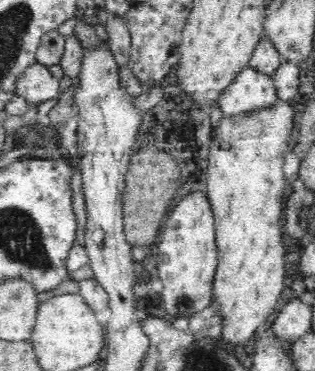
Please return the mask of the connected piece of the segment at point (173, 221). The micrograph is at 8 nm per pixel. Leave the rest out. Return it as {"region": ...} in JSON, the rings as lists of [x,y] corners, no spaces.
{"region":[[[207,190],[192,191],[184,196],[168,213],[162,239],[157,252],[157,271],[163,285],[161,294],[162,304],[168,314],[175,317],[188,317],[202,311],[213,303],[214,277],[218,269],[218,242],[216,242],[216,221],[212,211],[212,202],[208,198]]]}

